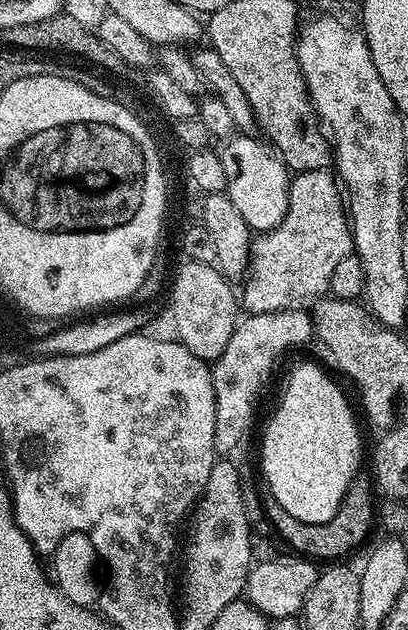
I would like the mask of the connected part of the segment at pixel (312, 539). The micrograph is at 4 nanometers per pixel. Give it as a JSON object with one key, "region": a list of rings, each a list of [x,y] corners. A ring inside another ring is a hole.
{"region":[[[357,474],[352,479],[352,485],[348,488],[348,493],[342,498],[338,514],[334,514],[334,518],[330,518],[330,522],[322,522],[321,524],[311,524],[310,522],[302,522],[298,518],[294,518],[294,514],[286,514],[286,510],[282,510],[282,506],[278,506],[278,502],[272,497],[271,492],[264,490],[259,493],[259,507],[262,512],[268,515],[270,523],[276,527],[276,532],[289,544],[293,553],[299,554],[305,558],[311,558],[313,561],[328,560],[324,562],[336,562],[347,554],[351,548],[356,548],[368,536],[368,531],[372,528],[372,511],[376,508],[376,500],[372,497],[372,488],[374,492],[374,484],[371,479],[368,480],[364,474]]]}

